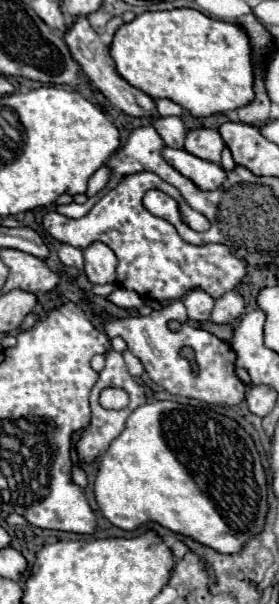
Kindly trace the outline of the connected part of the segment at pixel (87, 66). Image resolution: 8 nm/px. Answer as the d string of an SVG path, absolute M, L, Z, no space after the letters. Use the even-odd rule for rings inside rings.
M78 17L76 23L70 27L68 35L64 37L66 45L70 47L72 57L78 61L78 65L82 67L82 71L86 73L86 77L108 97L108 101L118 107L120 111L132 115L132 117L146 117L146 119L154 119L156 117L156 107L154 107L154 99L150 99L146 93L142 93L140 89L132 87L130 83L126 83L118 71L114 69L114 65L110 65L110 55L106 51L104 41L100 39L100 35L90 27L86 17Z

